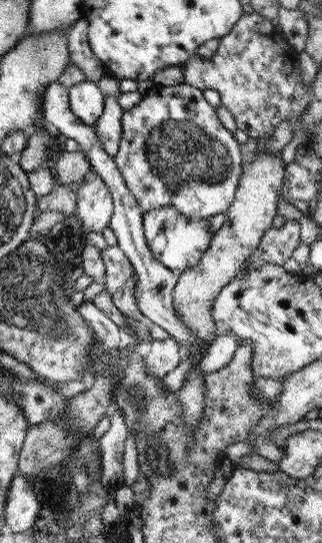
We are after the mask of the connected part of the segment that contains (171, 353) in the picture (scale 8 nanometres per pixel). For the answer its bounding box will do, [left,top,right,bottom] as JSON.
[144,335,181,379]

